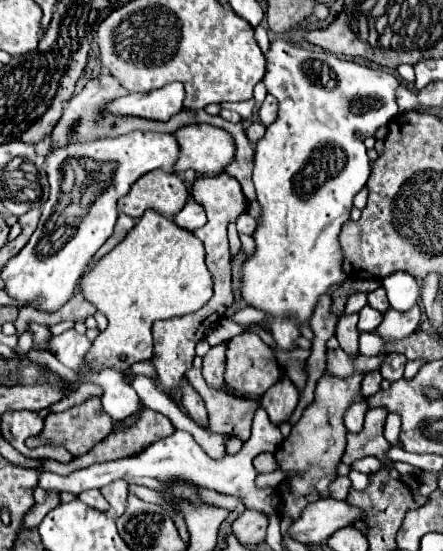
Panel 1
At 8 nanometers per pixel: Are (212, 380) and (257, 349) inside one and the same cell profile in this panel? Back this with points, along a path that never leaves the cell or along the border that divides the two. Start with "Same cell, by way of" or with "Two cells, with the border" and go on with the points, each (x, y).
Two cells, with the border (226, 343), (226, 370), (224, 373), (224, 379), (227, 383), (227, 386)

